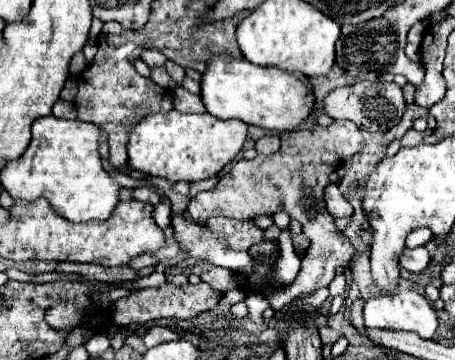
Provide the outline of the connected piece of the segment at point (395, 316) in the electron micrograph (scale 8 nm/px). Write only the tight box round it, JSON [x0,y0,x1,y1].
[363,290,437,338]

